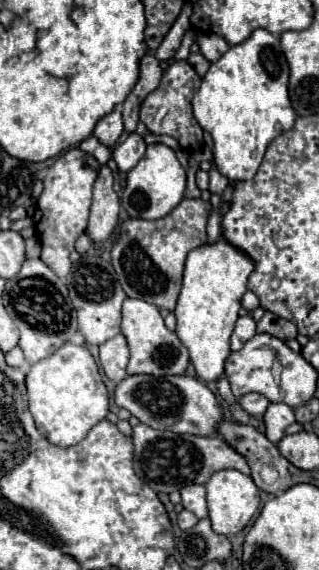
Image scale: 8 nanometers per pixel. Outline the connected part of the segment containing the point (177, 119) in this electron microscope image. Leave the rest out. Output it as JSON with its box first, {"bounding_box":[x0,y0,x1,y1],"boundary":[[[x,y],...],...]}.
{"bounding_box":[141,61,203,153],"boundary":[[[175,61],[165,69],[159,87],[151,91],[141,103],[141,121],[147,125],[147,129],[155,135],[171,135],[189,153],[201,149],[203,145],[203,129],[199,127],[191,111],[191,99],[199,85],[201,85],[201,77],[195,73],[195,69],[187,61]]]}

